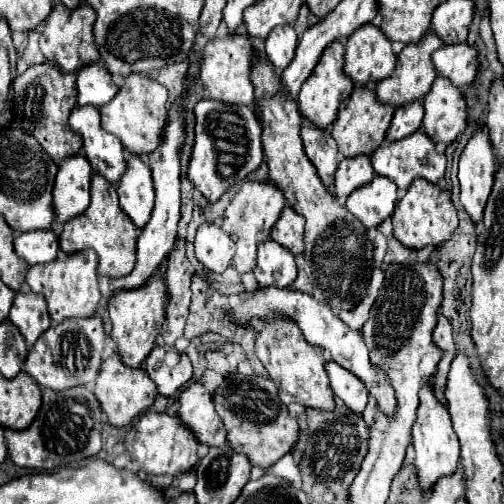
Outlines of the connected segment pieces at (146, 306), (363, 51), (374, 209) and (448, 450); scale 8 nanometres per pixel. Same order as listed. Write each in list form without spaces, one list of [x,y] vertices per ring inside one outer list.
[[[155,273],[143,287],[131,291],[117,291],[109,299],[109,319],[111,319],[109,335],[117,343],[117,353],[125,365],[139,367],[155,347],[155,337],[159,335],[159,327],[165,319],[167,299],[169,299],[167,285],[165,279],[159,279],[159,273]]]
[[[375,25],[359,27],[345,43],[343,71],[355,85],[377,83],[389,77],[397,57],[391,51],[391,41]]]
[[[375,175],[371,185],[363,185],[347,197],[345,207],[353,213],[367,229],[377,227],[387,217],[391,217],[397,203],[397,187],[387,177]]]
[[[423,385],[423,389],[419,391],[419,399],[421,399],[421,405],[417,411],[417,421],[413,425],[413,447],[415,447],[415,463],[413,465],[415,465],[419,489],[423,493],[427,493],[433,489],[433,485],[441,477],[455,473],[455,469],[459,467],[459,441],[451,427],[449,411],[445,405],[441,405],[433,397],[431,385]]]

